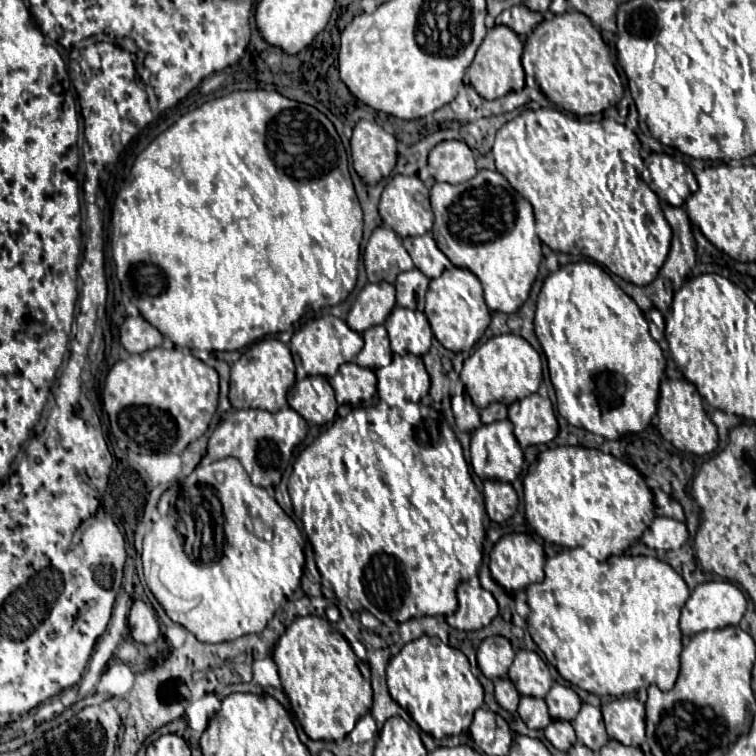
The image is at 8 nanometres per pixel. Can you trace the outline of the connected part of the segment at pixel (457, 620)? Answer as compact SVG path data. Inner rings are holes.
M461 583L457 587L457 599L459 607L447 617L447 623L459 631L477 631L489 625L497 615L495 597L481 587L473 589L469 583Z

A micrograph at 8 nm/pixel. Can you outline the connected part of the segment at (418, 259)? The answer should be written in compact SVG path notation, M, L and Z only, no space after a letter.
M425 233L425 235L419 235L419 237L405 237L403 245L405 245L407 253L411 255L413 265L421 273L425 273L429 279L439 277L445 269L453 267L451 261L437 247L437 243L435 243L431 233Z

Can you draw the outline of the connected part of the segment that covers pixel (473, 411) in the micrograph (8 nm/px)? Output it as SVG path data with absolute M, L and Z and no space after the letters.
M467 393L463 395L457 395L457 397L452 397L451 408L453 413L455 413L455 421L457 421L457 427L461 431L475 431L477 427L481 427L481 417L479 417L479 409L473 405L473 401L469 399Z

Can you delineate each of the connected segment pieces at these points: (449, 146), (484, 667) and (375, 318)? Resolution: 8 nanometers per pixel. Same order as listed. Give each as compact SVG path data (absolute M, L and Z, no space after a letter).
M441 141L439 145L435 145L429 153L429 167L433 169L435 181L447 181L447 183L465 183L465 179L471 179L477 173L475 155L465 141Z
M501 635L487 637L477 649L479 669L489 679L507 677L509 665L513 663L513 657L515 657L515 653L513 653L511 643Z
M387 281L381 283L367 283L361 293L357 295L353 307L347 315L347 325L363 333L373 325L385 323L387 315L395 307L395 287Z

